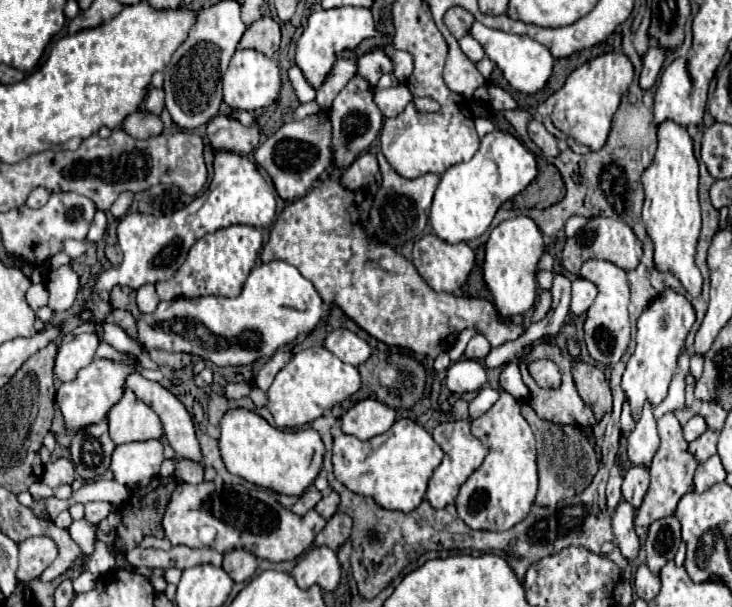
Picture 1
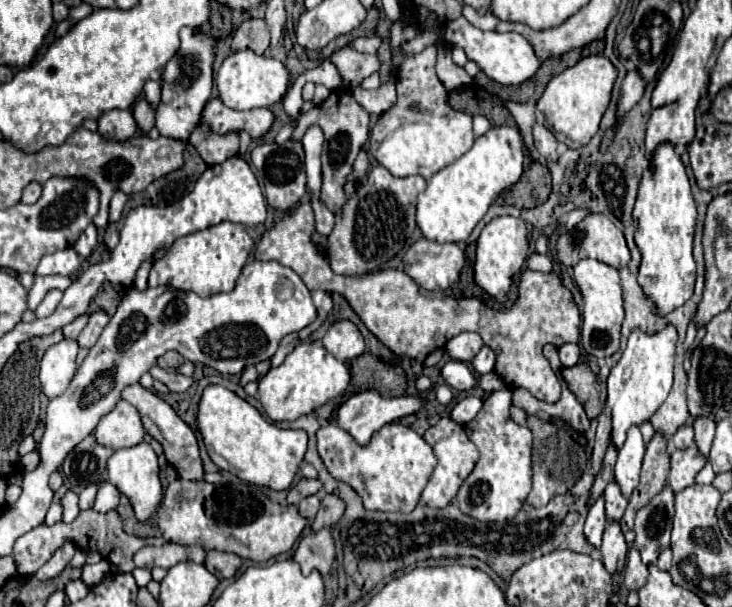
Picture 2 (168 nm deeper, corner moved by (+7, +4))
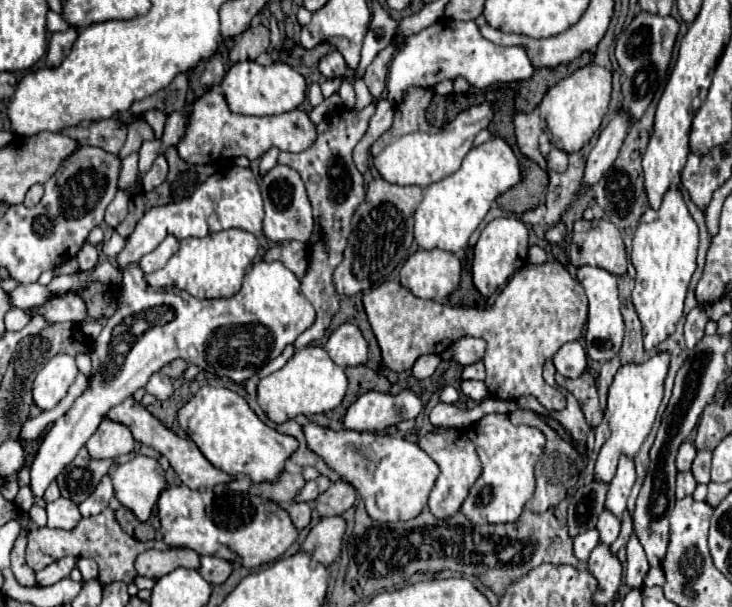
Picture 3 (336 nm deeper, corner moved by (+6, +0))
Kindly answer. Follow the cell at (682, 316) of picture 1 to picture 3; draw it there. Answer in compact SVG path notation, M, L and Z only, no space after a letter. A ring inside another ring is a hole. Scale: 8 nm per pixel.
M660 351L644 363L626 363L618 369L618 373L610 385L610 391L608 391L608 425L610 425L612 433L598 453L596 479L608 483L616 473L618 457L622 453L634 457L638 453L638 449L642 447L646 435L650 433L650 429L656 421L658 407L664 397L664 379L668 373L668 365L670 365L670 353Z

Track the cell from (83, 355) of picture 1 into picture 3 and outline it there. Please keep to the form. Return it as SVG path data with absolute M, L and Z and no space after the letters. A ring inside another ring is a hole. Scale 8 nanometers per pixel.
M60 353L52 357L34 379L34 385L32 385L34 403L42 411L56 407L60 399L66 397L66 391L74 383L76 373L78 373L78 367L72 355Z

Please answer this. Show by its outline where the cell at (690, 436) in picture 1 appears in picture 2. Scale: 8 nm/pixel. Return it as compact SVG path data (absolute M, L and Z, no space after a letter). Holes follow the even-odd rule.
M681 427L675 435L673 441L677 445L677 449L687 449L693 445L693 429L691 427Z

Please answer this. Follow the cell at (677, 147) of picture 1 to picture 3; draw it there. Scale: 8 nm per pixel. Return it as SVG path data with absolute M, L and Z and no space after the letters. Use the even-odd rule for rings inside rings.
M672 187L666 191L660 209L648 207L638 221L632 241L630 261L636 267L636 285L632 291L632 303L638 311L644 331L644 347L654 349L660 341L674 333L690 279L696 271L698 249L698 225L688 213L682 191Z

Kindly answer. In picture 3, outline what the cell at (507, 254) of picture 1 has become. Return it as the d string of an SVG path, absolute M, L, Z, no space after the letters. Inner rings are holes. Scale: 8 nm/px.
M500 217L490 221L484 231L480 233L478 243L474 245L474 261L472 261L472 277L476 289L490 297L492 293L502 287L510 275L520 269L528 259L528 229L520 219L514 217Z

